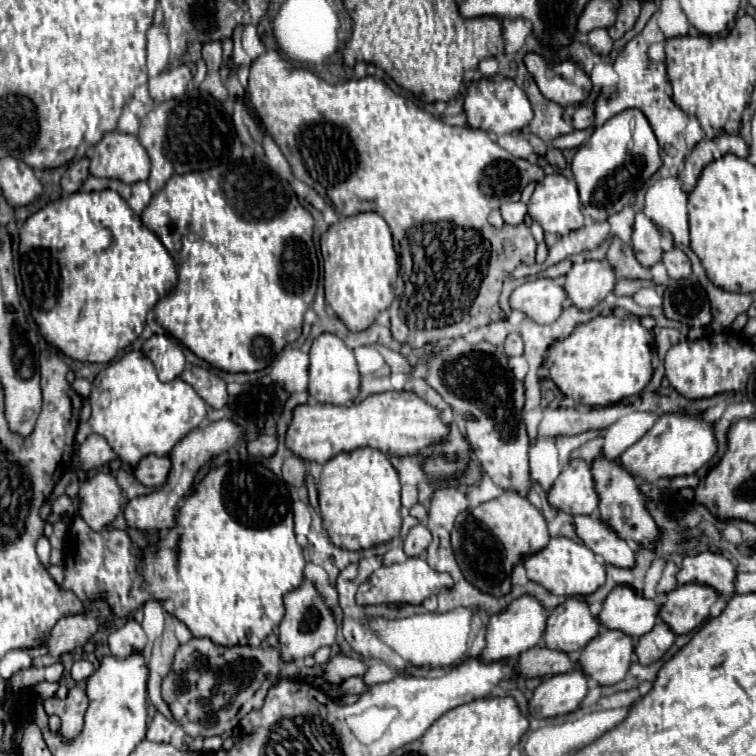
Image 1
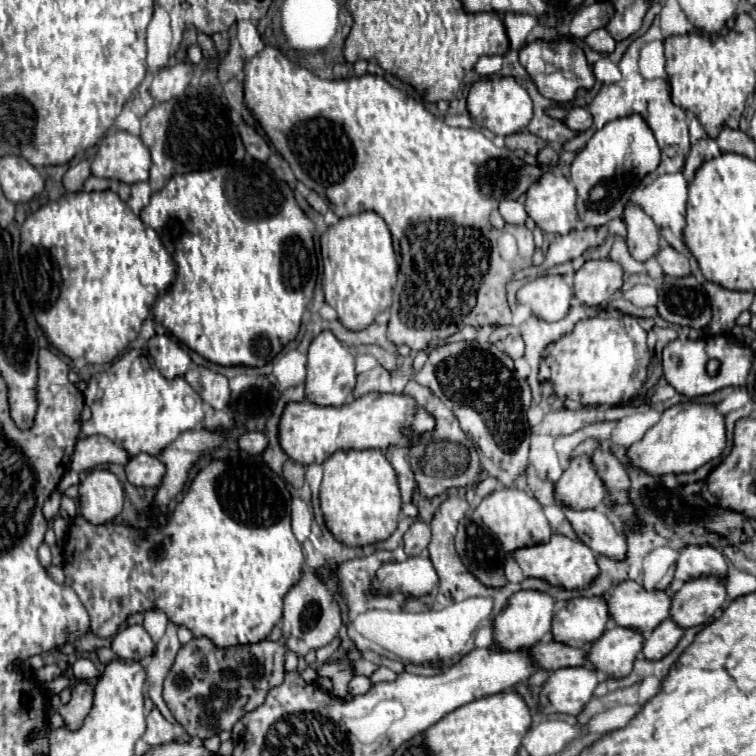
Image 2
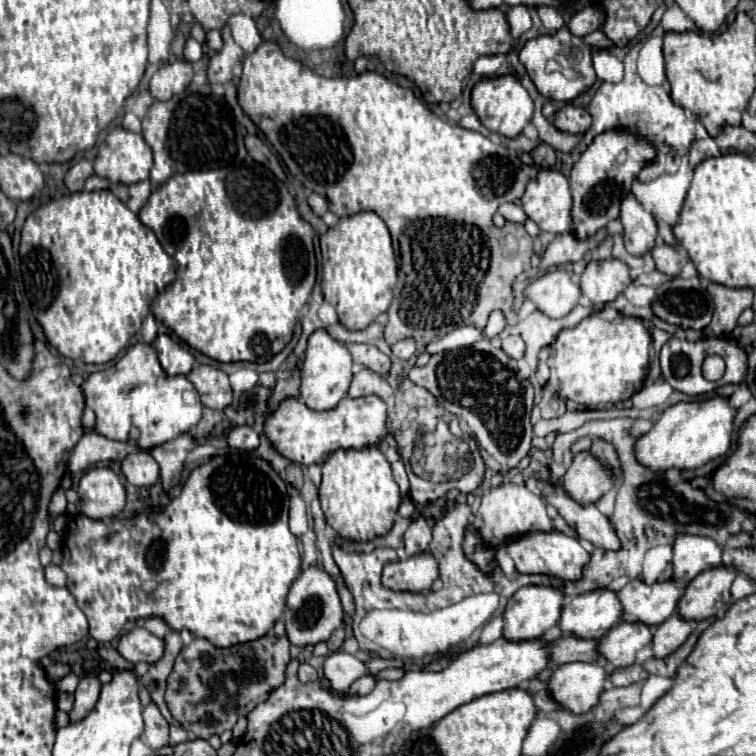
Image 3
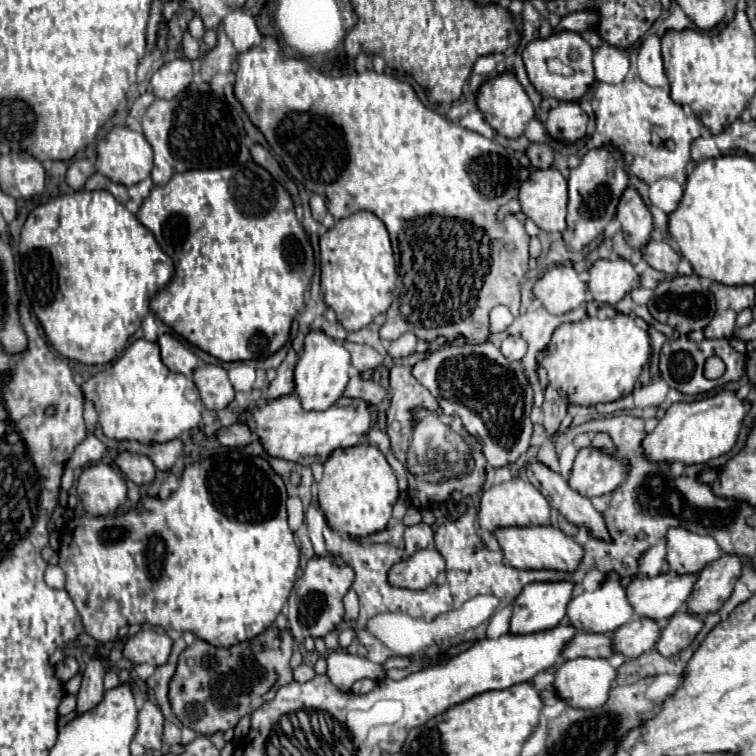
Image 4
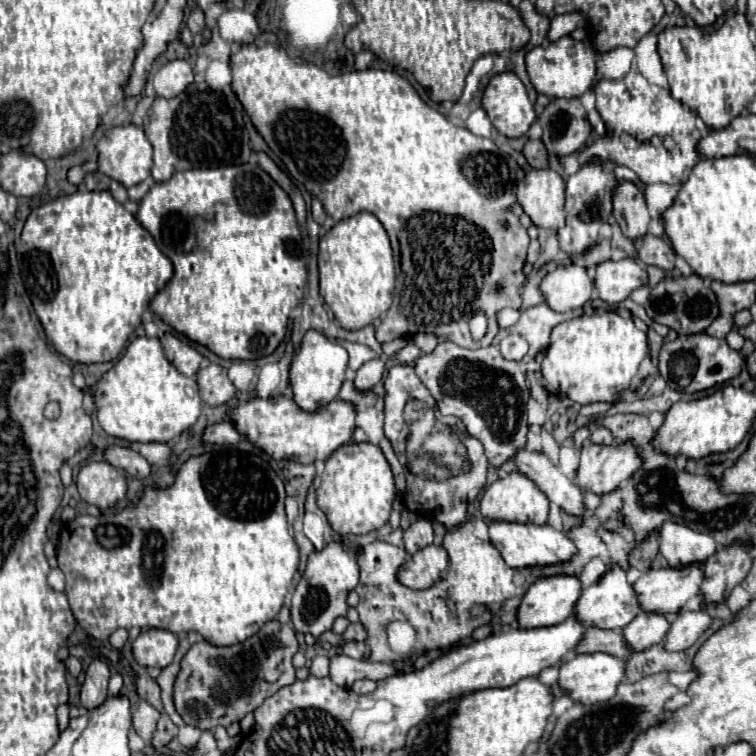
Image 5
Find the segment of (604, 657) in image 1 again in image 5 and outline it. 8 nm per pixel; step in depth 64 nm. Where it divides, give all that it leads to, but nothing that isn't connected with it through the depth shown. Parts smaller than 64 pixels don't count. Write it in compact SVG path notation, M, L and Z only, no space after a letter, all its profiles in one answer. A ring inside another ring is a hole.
M640 612L628 626L622 628L624 642L632 652L642 652L652 644L660 644L666 638L670 622L662 614Z

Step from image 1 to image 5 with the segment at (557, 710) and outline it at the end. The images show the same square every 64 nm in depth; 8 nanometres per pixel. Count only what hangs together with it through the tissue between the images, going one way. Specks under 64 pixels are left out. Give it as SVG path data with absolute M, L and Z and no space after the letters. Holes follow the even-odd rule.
M576 654L560 666L560 688L580 704L602 704L616 694L616 686L624 680L624 662L610 654Z

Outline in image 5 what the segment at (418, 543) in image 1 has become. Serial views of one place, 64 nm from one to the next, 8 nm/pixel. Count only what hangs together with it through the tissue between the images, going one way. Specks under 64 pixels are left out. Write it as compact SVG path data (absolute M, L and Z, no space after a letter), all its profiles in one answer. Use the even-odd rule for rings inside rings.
M418 520L414 522L406 532L404 532L404 544L406 544L406 552L408 554L414 554L416 550L420 548L426 548L430 546L434 540L434 534L432 534L432 524L428 520Z

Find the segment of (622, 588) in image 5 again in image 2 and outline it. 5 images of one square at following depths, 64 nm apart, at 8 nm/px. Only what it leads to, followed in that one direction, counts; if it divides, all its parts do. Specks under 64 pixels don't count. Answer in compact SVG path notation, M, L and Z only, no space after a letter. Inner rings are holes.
M572 598L552 618L552 638L562 644L596 642L610 620L604 598Z

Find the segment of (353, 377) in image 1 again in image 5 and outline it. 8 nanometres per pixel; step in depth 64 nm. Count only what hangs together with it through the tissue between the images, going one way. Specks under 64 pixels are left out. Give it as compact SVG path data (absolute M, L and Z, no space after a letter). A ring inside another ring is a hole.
M316 330L306 332L300 352L294 356L290 366L290 386L294 392L294 402L308 412L322 408L324 404L330 404L340 392L346 368L348 368L348 352L336 340L330 340Z

